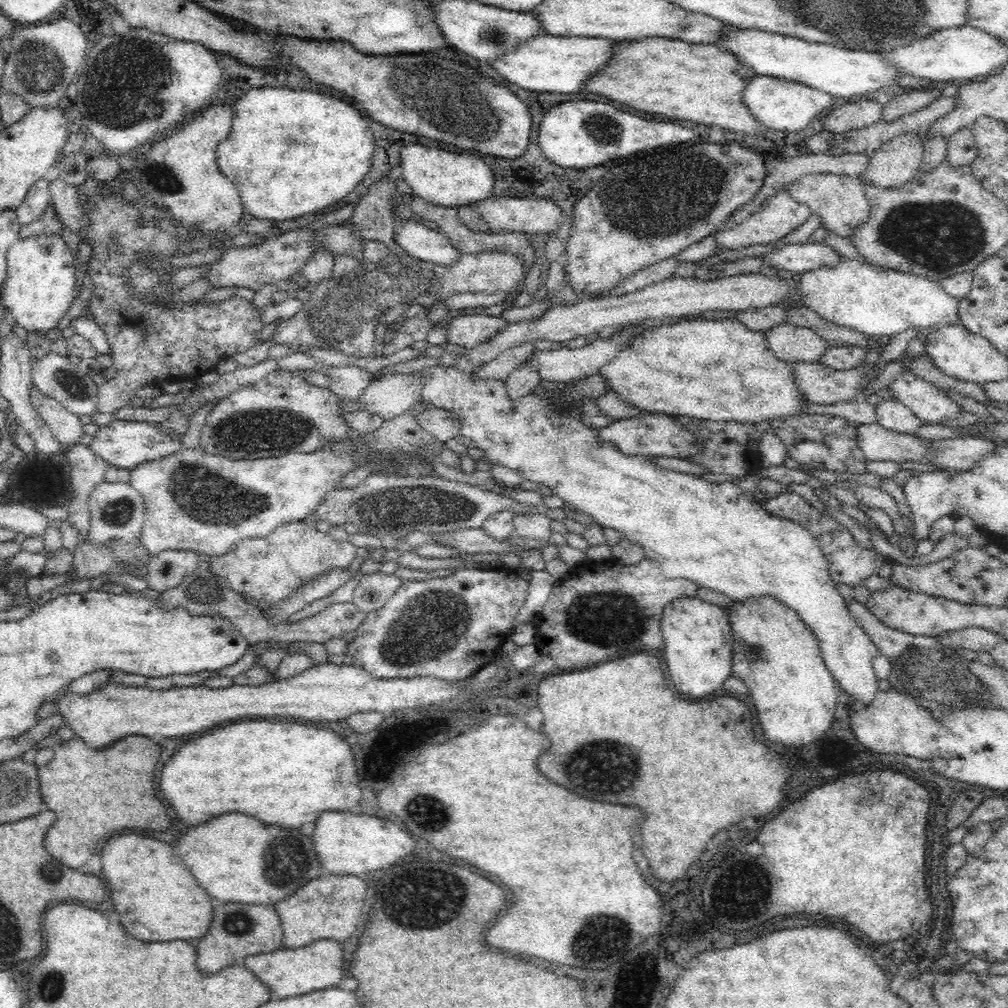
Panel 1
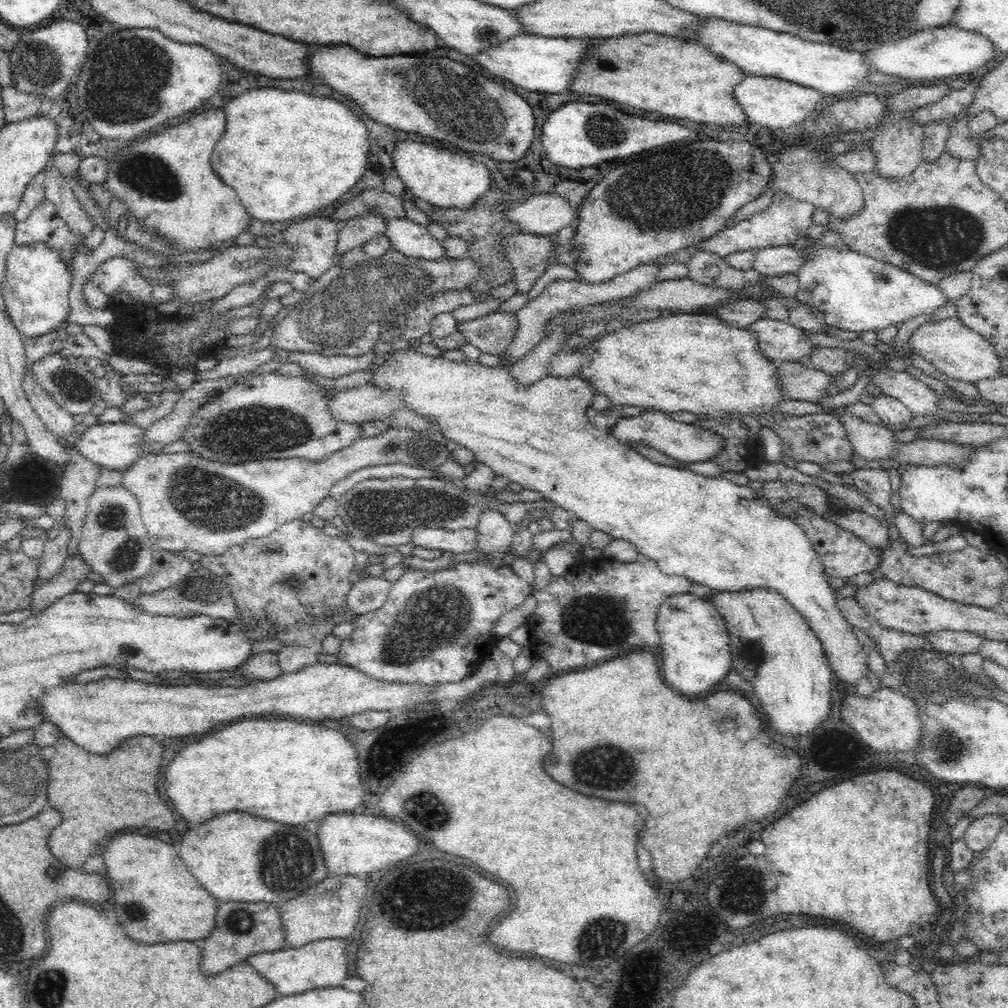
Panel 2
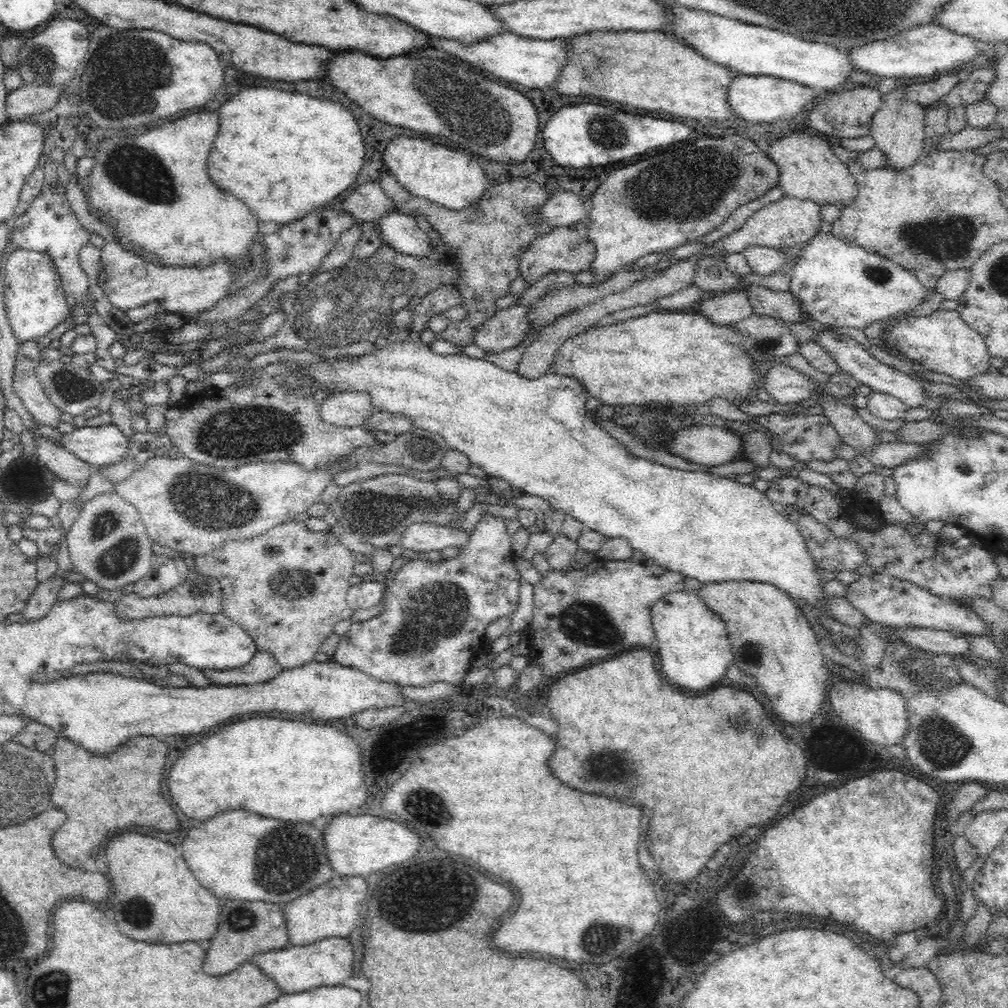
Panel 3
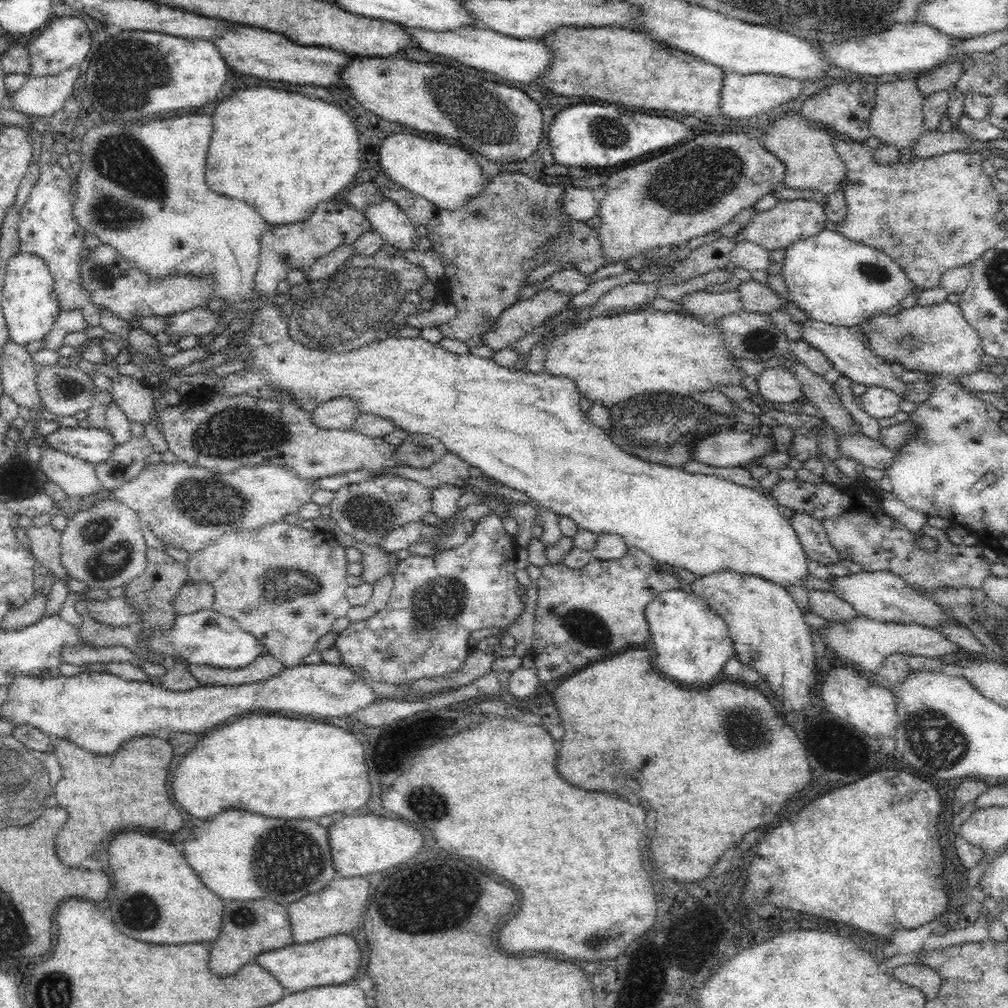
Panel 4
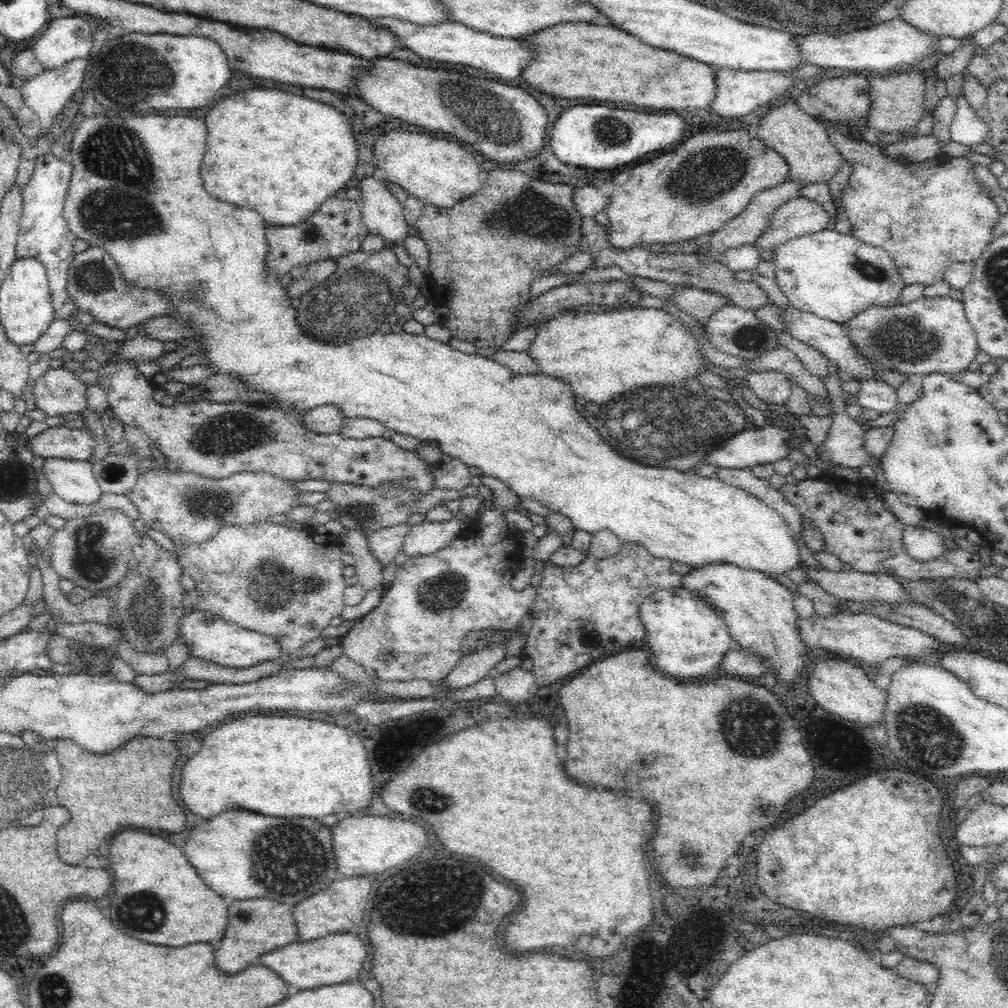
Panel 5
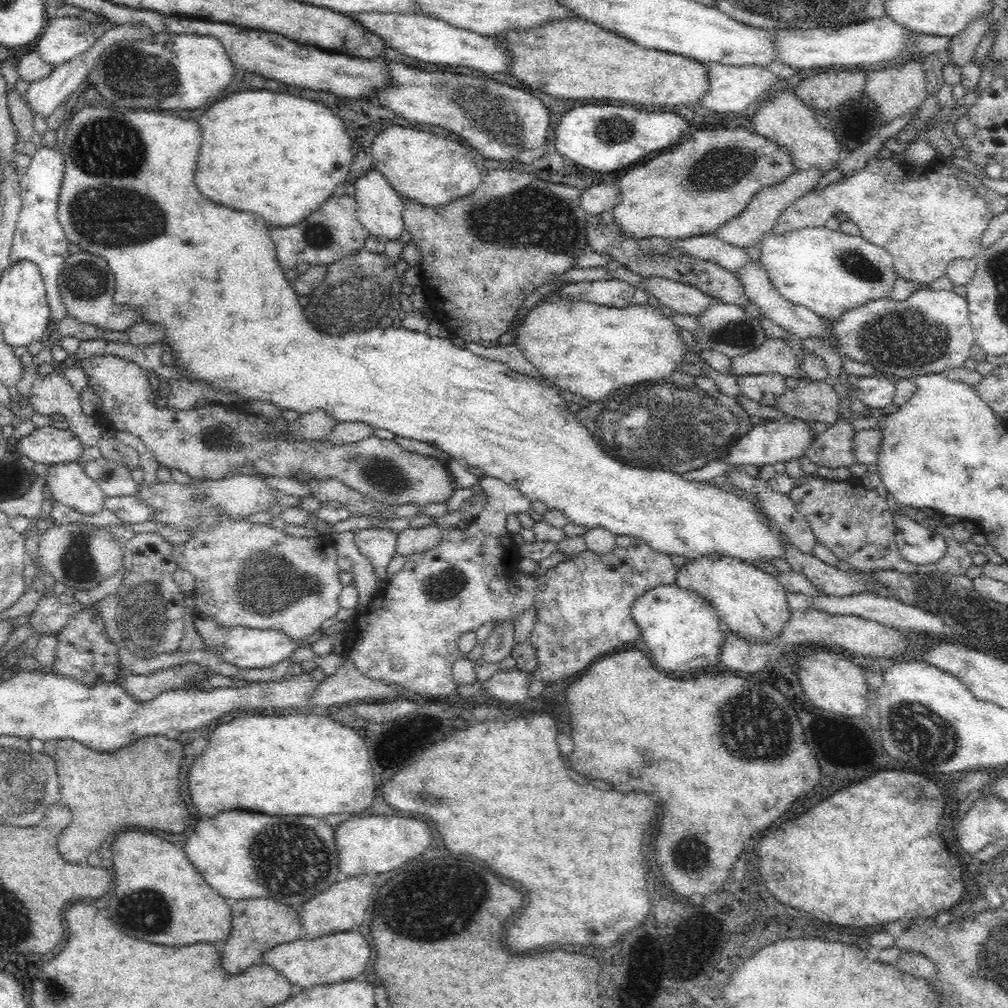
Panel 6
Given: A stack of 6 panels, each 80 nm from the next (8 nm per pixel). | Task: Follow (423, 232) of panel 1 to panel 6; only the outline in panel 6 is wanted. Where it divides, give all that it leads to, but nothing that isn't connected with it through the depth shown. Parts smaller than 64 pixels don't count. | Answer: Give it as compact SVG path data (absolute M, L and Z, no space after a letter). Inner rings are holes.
M376 169L353 180L358 203L358 221L369 235L386 241L400 240L405 231L404 206L388 180Z

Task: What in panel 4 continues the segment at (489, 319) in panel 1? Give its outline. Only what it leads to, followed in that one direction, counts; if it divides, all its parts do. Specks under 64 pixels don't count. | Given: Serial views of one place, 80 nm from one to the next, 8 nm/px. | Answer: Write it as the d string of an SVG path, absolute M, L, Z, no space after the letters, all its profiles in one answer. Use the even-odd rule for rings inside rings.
M540 291L533 298L515 303L499 315L488 332L480 336L482 345L493 351L512 346L546 318L566 310L571 298L567 293Z

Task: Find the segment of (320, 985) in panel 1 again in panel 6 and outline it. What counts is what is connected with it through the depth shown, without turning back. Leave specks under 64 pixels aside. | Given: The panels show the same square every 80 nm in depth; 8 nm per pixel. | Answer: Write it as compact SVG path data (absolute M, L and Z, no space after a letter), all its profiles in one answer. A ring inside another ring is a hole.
M340 932L313 939L304 938L276 946L263 954L263 962L282 973L290 983L303 989L311 986L327 985L356 978L370 960L370 946L364 936L356 932Z

